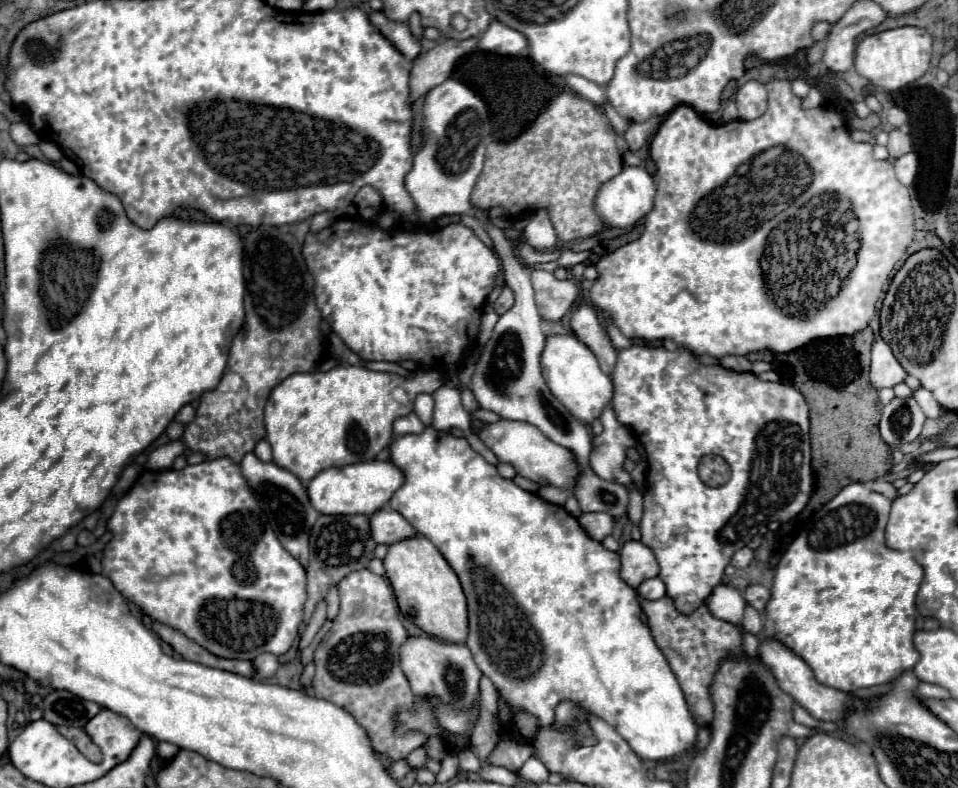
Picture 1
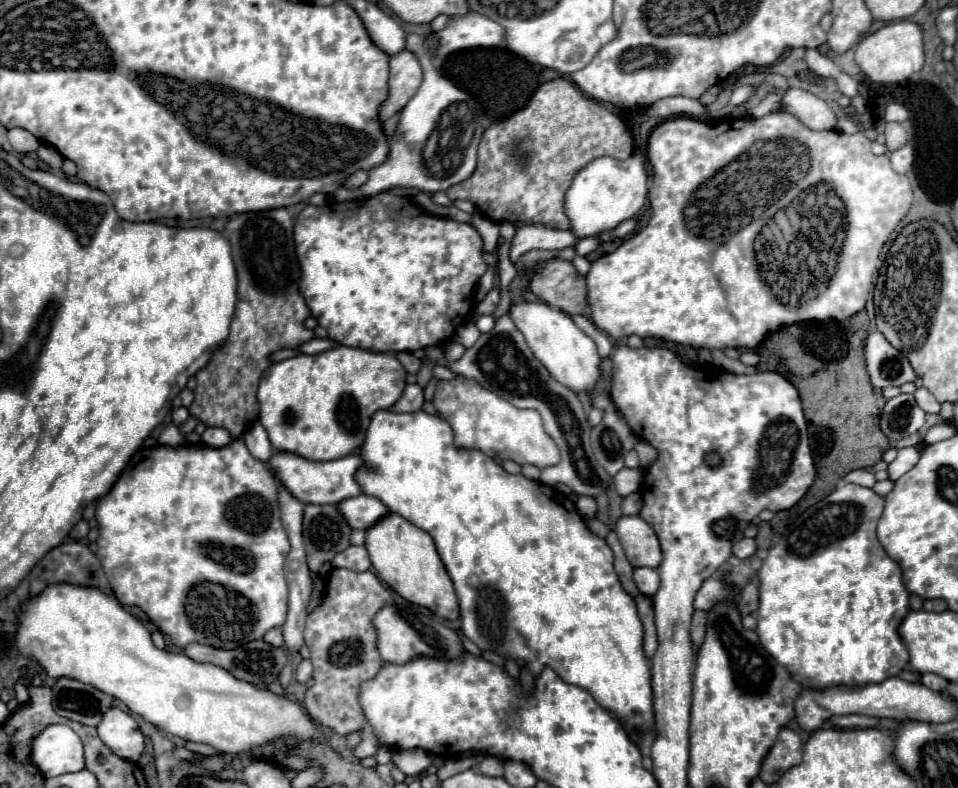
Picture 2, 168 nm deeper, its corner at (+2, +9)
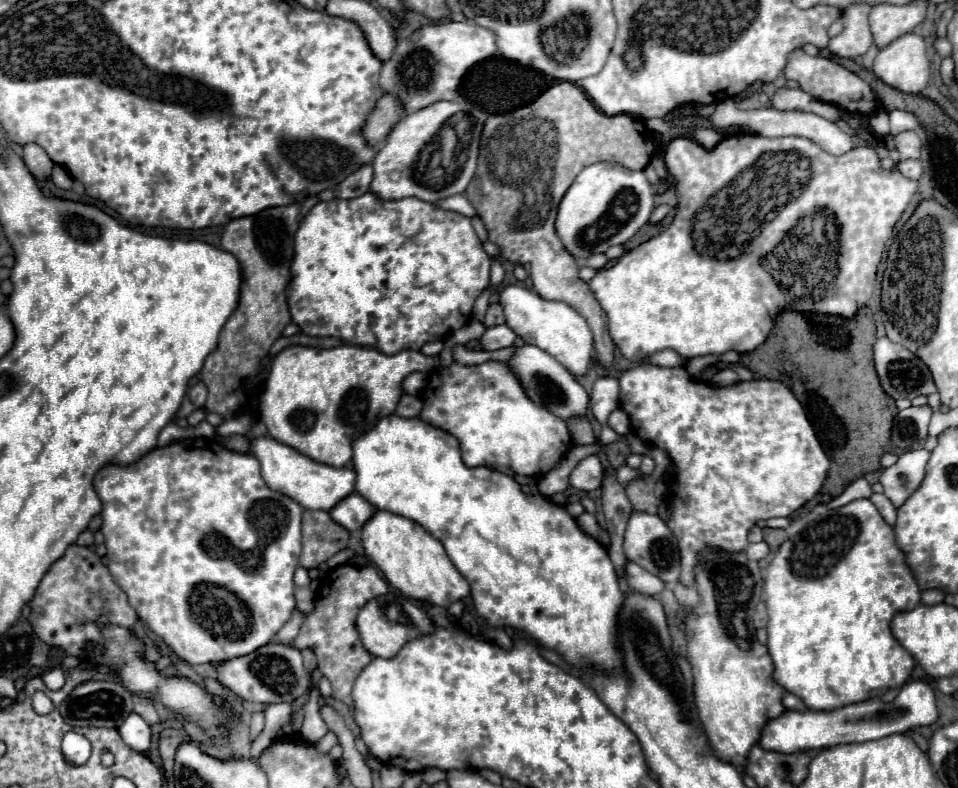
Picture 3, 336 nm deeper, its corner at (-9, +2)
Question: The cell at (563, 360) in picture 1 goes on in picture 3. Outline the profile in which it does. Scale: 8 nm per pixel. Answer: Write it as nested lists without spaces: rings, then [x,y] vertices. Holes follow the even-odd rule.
[[[508,284],[500,290],[500,304],[504,308],[506,324],[526,344],[542,348],[544,352],[554,356],[574,376],[586,374],[588,364],[592,362],[592,354],[594,354],[594,340],[592,340],[592,332],[586,320],[574,308],[570,308],[564,302],[544,300],[534,290],[528,290],[518,284]]]

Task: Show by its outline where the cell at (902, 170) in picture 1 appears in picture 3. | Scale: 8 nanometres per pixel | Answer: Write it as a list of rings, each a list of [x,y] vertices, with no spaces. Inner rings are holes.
[[[902,160],[896,164],[896,168],[910,180],[918,180],[922,176],[922,164],[920,160]]]

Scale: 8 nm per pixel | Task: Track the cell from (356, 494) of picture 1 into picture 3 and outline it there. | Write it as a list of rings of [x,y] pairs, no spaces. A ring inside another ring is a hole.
[[[256,436],[248,438],[248,454],[256,456],[260,462],[260,472],[264,476],[264,482],[280,492],[296,500],[304,508],[312,510],[330,510],[336,506],[342,498],[354,492],[356,472],[352,468],[332,468],[320,462],[314,462],[312,458],[296,452],[294,448],[280,444],[278,440],[272,440],[270,436]]]

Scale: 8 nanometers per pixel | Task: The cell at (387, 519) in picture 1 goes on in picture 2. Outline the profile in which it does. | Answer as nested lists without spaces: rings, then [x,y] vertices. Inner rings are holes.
[[[357,495],[351,499],[345,499],[337,505],[343,513],[343,517],[349,521],[349,525],[353,529],[369,529],[369,525],[373,525],[373,521],[381,521],[381,517],[385,517],[385,513],[391,513],[383,501],[379,501],[377,497],[371,495]]]

